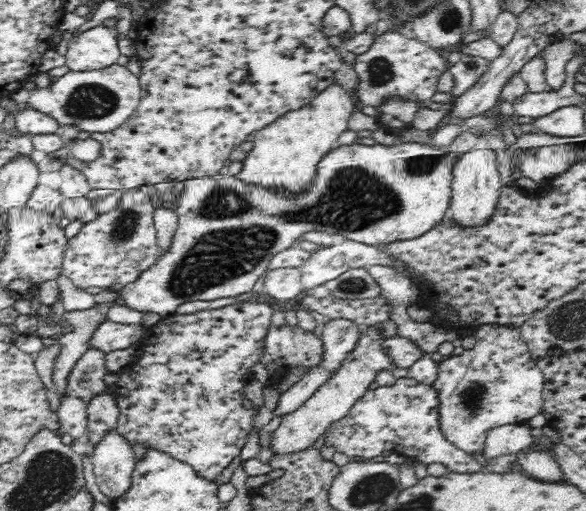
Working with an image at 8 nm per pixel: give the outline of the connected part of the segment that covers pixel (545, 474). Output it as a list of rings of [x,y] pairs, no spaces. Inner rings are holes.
[[[522,451],[517,453],[517,463],[522,466],[522,471],[544,481],[566,481],[562,470],[551,452]]]

